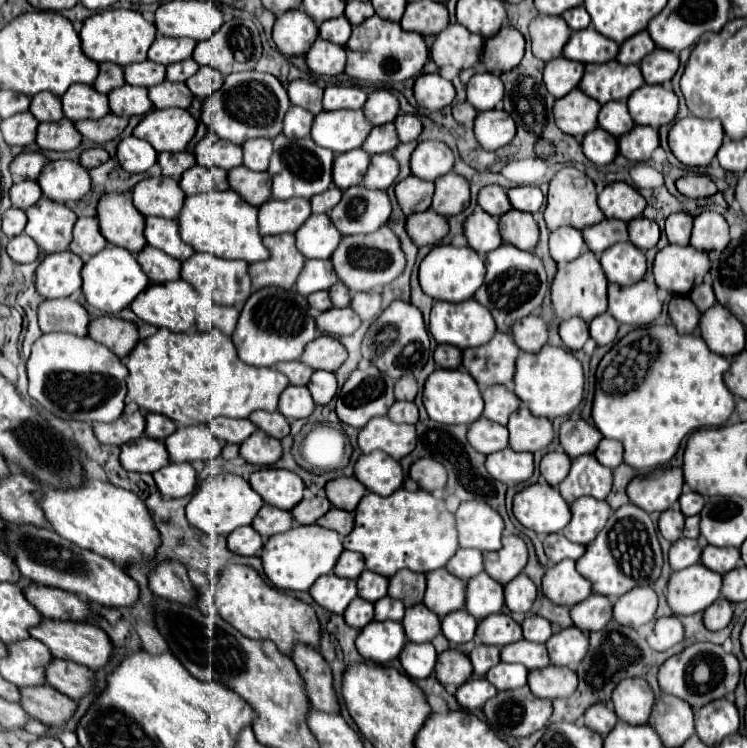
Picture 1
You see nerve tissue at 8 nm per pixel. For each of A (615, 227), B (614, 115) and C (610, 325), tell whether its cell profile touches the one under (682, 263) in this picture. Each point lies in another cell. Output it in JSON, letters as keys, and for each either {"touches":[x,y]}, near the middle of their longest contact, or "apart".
{"A":"apart","B":"apart","C":"apart"}

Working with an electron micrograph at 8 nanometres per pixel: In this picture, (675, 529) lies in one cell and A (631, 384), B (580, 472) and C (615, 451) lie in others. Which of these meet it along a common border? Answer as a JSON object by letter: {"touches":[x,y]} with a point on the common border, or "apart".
{"A":"apart","B":"apart","C":"apart"}

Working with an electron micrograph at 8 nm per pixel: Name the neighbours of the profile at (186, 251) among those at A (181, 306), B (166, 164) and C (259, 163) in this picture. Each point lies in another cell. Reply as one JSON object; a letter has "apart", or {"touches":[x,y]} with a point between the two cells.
{"A":"apart","B":"apart","C":"apart"}

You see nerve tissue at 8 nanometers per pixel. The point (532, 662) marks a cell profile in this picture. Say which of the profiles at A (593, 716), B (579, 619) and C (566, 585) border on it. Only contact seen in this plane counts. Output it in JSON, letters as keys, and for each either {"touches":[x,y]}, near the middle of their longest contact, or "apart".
{"A":"apart","B":"apart","C":"apart"}

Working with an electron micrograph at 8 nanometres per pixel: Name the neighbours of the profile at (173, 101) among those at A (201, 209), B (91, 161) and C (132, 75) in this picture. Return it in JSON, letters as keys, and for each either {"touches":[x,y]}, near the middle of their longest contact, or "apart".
{"A":"apart","B":"apart","C":{"touches":[156,83]}}

